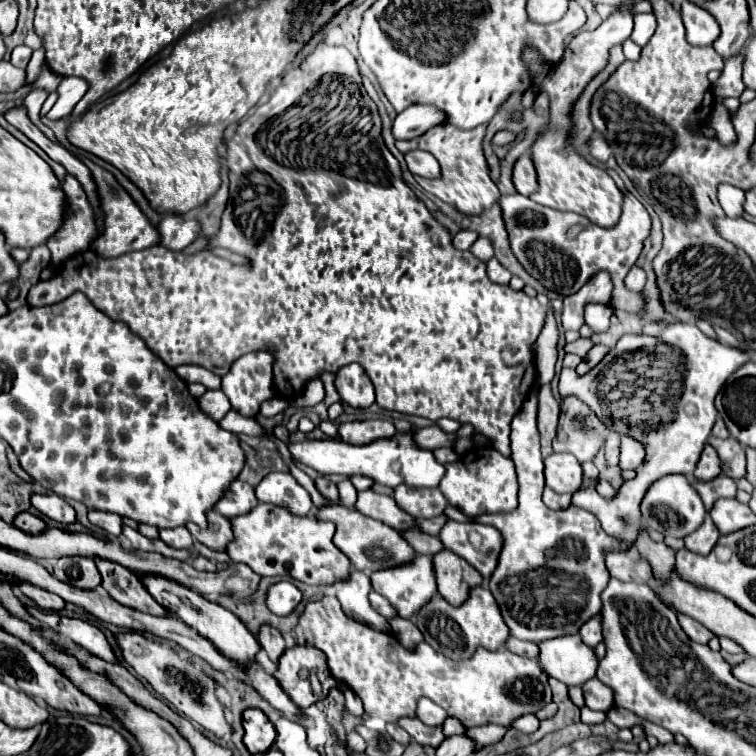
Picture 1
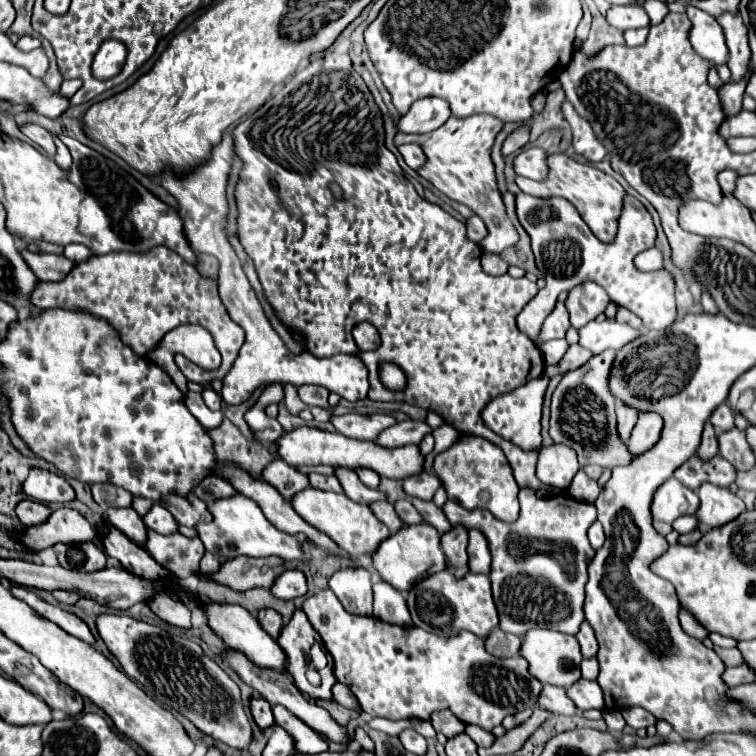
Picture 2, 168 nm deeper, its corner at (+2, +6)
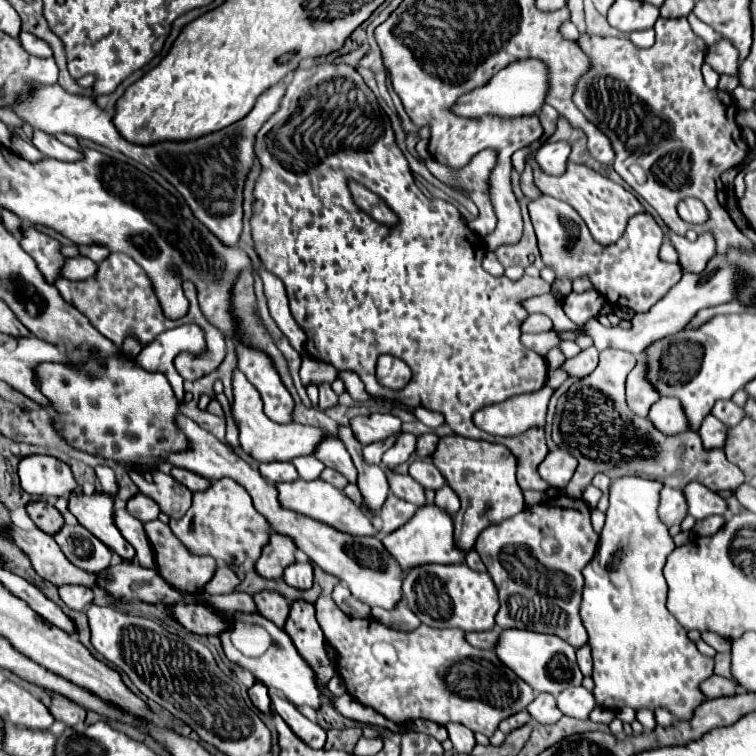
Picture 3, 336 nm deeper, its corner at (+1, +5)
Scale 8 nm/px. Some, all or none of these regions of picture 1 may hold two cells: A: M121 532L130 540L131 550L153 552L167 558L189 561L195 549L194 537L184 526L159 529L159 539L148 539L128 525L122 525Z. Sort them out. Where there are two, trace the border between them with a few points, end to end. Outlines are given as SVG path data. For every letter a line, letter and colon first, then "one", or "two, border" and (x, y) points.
A: two, border (159, 539), (162, 539), (172, 547), (188, 549), (191, 552)

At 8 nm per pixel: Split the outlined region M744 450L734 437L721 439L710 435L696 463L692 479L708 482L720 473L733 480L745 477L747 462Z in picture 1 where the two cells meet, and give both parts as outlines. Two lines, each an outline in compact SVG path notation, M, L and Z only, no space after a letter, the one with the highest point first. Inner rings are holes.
M710 435L707 443L713 446L720 457L721 473L733 480L745 477L747 472L745 449L734 437L721 439Z
M706 443L702 450L700 459L696 463L696 469L693 472L692 479L708 482L717 478L721 473L721 462L718 453L713 446Z

